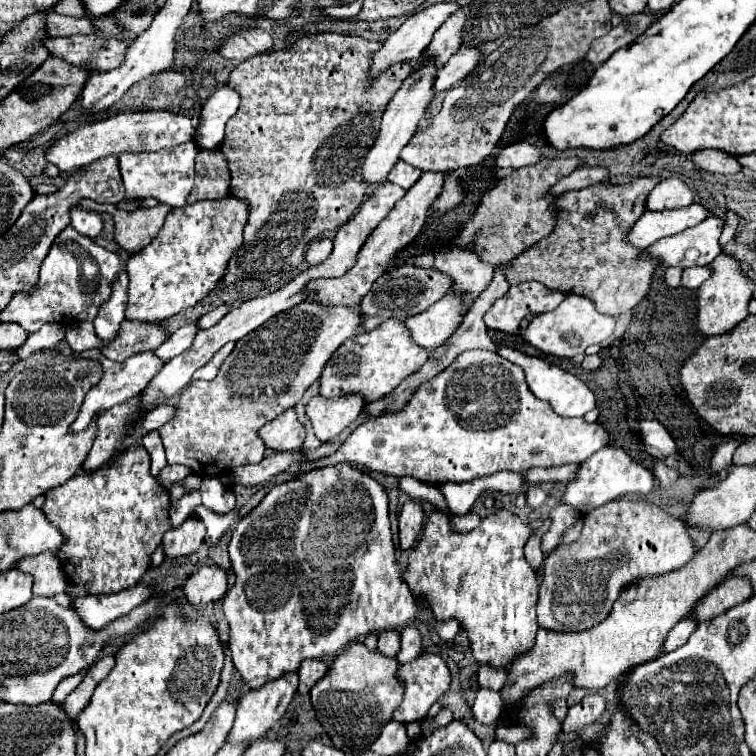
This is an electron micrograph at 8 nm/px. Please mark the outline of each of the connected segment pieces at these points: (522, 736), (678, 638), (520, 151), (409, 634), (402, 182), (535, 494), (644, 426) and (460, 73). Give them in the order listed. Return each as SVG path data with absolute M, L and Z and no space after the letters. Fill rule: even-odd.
M499 726L497 728L497 740L503 740L509 744L517 745L521 740L527 740L533 736L531 728L525 726Z
M687 614L687 616L667 634L665 644L663 644L663 654L671 652L671 650L675 650L675 648L679 648L679 646L683 646L683 644L689 640L689 636L691 636L691 632L693 632L695 628L697 628L697 626L695 626L693 616Z
M513 142L511 146L503 148L495 156L495 166L499 166L499 168L519 168L519 166L525 166L525 164L533 164L535 160L541 160L535 144Z
M403 628L401 648L395 658L399 660L399 664L405 664L405 662L411 662L419 654L421 654L421 634L417 632L417 628Z
M397 162L395 166L393 166L393 170L391 170L391 174L389 174L389 182L393 182L393 184L399 184L401 188L405 188L405 190L409 190L417 180L419 180L419 176L421 176L423 172L419 170L419 168L415 168L415 166L409 166L409 164L405 164L405 162Z
M531 486L527 490L527 506L529 508L539 508L545 502L545 498L547 498L547 494L539 486Z
M641 420L639 432L643 436L643 442L653 446L657 452L663 452L663 454L675 454L677 452L677 446L675 446L671 434L657 420Z
M461 46L459 52L449 58L447 66L441 68L439 74L435 76L433 94L443 92L443 90L449 90L455 84L459 84L479 64L479 58L481 58L479 50L475 50L471 46Z

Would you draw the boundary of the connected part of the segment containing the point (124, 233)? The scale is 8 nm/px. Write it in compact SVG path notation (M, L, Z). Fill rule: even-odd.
M81 200L79 206L93 212L109 212L115 218L115 224L119 226L117 244L129 254L143 250L163 226L165 216L173 210L167 204L157 204L153 208L137 208L135 212L121 212L111 204L99 204L93 200Z

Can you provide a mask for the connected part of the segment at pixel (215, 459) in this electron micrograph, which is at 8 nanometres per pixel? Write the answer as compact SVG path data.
M301 302L291 310L273 316L263 326L237 340L233 352L221 364L219 374L209 382L207 380L189 382L181 392L179 402L175 404L175 416L159 428L167 452L167 462L183 464L191 468L191 472L197 476L221 476L225 474L225 470L231 470L235 466L259 464L263 460L265 446L257 430L269 420L283 414L285 410L293 408L301 400L303 392L321 376L323 366L331 358L331 354L347 338L353 338L359 332L359 324L361 324L359 308L355 310L345 306L323 308L315 302Z

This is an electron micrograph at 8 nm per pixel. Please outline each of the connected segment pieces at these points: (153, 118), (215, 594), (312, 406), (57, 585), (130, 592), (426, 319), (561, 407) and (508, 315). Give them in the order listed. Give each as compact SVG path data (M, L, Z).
M169 110L125 112L105 120L97 120L93 124L85 124L77 132L63 136L47 150L47 160L55 164L59 170L69 172L75 168L89 166L91 162L105 156L119 156L123 152L157 152L161 148L173 148L177 144L191 142L193 134L195 128L191 124L191 118L183 114L175 114Z
M203 566L195 574L189 576L189 580L183 586L185 600L201 608L209 602L217 602L227 592L227 572L219 566Z
M349 394L341 398L313 396L307 404L307 418L311 420L313 432L321 442L329 442L339 436L363 410L363 398Z
M43 552L35 558L23 558L23 562L17 564L17 570L33 576L33 596L55 596L67 588L61 562L53 556L53 552Z
M141 582L133 588L121 590L117 594L107 594L107 596L89 594L89 596L83 596L83 598L71 598L71 610L79 616L79 620L87 628L101 630L109 622L113 622L113 620L125 616L127 612L131 612L141 602L149 600L151 592L153 592L151 584Z
M449 292L425 312L407 318L405 328L409 330L413 342L429 352L433 350L433 346L439 346L439 342L445 342L449 334L457 330L465 314L459 300L461 298L455 292Z
M499 346L497 350L503 358L507 358L509 362L521 366L525 370L525 376L527 376L527 384L531 388L531 392L539 398L539 400L545 400L553 406L553 410L559 414L559 416L585 416L589 410L595 408L595 396L593 392L577 378L577 376L571 376L569 372L563 369L553 366L545 360L537 360L535 356L527 356L519 350L513 350L513 348L507 348L507 346Z
M523 282L519 286L511 286L507 294L491 306L483 320L487 328L515 334L525 316L551 312L563 302L563 298L565 296L561 292L549 290L539 282Z

